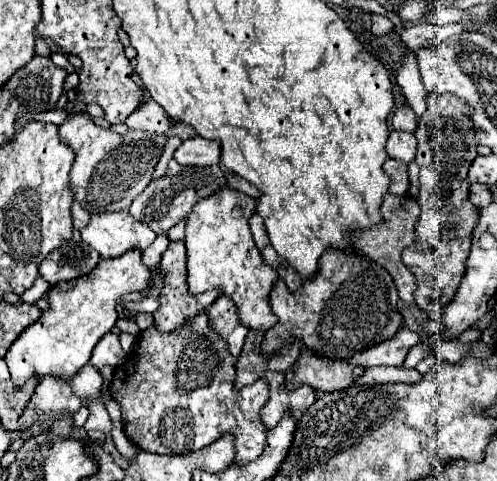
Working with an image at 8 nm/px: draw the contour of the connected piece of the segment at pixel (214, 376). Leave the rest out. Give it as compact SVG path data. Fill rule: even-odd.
M201 311L199 315L193 315L191 319L187 319L187 323L183 323L183 327L177 327L175 331L169 331L169 333L163 333L163 331L141 331L139 337L137 337L137 349L133 351L133 359L129 355L129 359L115 369L113 373L113 383L111 383L111 397L121 405L121 421L123 421L123 429L125 429L125 435L141 449L141 451L151 451L151 453L159 453L159 455L183 455L187 451L197 451L197 449L203 449L205 445L213 443L215 439L219 439L225 431L231 431L235 435L235 447L237 447L237 455L235 455L235 463L239 465L245 465L249 461L253 461L265 447L265 435L267 435L267 429L259 417L259 411L261 407L267 403L269 395L267 395L269 387L267 387L267 381L265 379L259 379L255 381L253 385L247 385L243 387L243 391L235 391L235 359L233 355L229 355L227 351L227 343L223 343L223 339L219 339L219 335L215 335L215 331L211 329L209 325L209 315L207 311Z

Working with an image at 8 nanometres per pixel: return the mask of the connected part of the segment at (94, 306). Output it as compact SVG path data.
M131 249L115 259L101 259L99 267L95 267L91 275L83 275L83 279L73 279L71 283L57 283L51 287L49 311L45 311L39 321L27 327L27 331L23 331L23 335L5 355L11 381L15 385L23 385L31 375L55 375L71 379L75 371L87 365L93 347L105 333L115 327L119 319L119 297L131 291L147 291L153 287L155 273L141 263L141 257L143 251Z

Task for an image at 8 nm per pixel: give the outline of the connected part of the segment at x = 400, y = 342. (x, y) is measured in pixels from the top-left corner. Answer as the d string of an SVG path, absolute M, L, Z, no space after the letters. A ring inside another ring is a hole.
M403 325L395 335L395 339L387 339L387 343L369 347L367 351L361 351L359 355L355 355L355 359L349 359L349 361L365 369L377 367L377 365L403 365L407 351L417 343L419 343L419 335L415 331L409 331Z

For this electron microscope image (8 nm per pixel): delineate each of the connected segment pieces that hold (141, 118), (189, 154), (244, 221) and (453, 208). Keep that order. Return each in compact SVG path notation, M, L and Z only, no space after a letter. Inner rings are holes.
M149 99L125 119L125 125L129 129L143 129L149 133L167 133L169 117L161 105L157 105L153 99Z
M193 137L181 143L181 147L175 151L173 159L179 165L213 165L219 163L221 159L221 147L219 141L213 139L203 139L203 137Z
M223 187L207 199L199 199L193 211L187 215L187 269L189 269L189 291L191 295L219 287L221 293L229 295L239 311L239 319L245 327L267 331L277 323L277 315L269 305L269 291L277 281L277 271L267 267L259 249L255 247L249 217L255 213L255 199L247 197L237 189Z
M427 93L427 111L419 119L415 131L417 137L417 165L419 165L419 195L421 207L419 221L415 225L415 243L405 247L401 259L405 267L415 275L415 303L423 311L445 309L455 295L463 275L471 249L471 233L479 221L479 209L469 201L467 171L477 153L475 129L471 127L471 109L463 99L455 95Z

